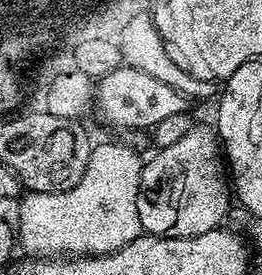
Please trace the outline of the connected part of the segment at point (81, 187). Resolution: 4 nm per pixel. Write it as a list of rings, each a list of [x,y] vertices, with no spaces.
[[[104,141],[93,144],[90,163],[86,163],[86,175],[78,179],[70,191],[61,193],[25,192],[19,198],[20,225],[18,221],[18,245],[33,258],[42,257],[96,257],[100,253],[113,253],[135,237],[141,236],[138,219],[138,195],[140,194],[140,171],[142,157],[120,141]]]

